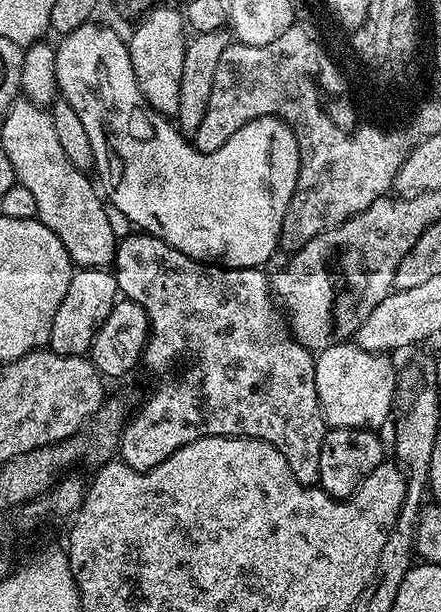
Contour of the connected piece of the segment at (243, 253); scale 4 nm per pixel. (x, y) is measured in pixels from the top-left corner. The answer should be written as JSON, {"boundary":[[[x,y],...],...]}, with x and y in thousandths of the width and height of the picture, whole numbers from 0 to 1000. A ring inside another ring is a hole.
{"boundary":[[[218,36],[188,38],[184,44],[168,47],[156,57],[147,57],[134,65],[136,70],[127,77],[127,139],[143,167],[161,172],[168,185],[177,185],[177,191],[186,194],[186,204],[195,211],[195,224],[204,224],[204,243],[213,243],[209,271],[234,324],[270,346],[281,348],[295,364],[315,373],[324,382],[347,384],[376,394],[376,400],[422,413],[422,420],[510,436],[596,438],[605,423],[635,404],[639,361],[649,355],[649,342],[667,322],[667,309],[680,281],[680,245],[660,208],[646,196],[628,194],[621,188],[596,188],[583,194],[569,194],[565,201],[542,203],[519,219],[512,237],[483,247],[449,245],[433,232],[422,230],[420,222],[408,219],[388,193],[361,188],[356,181],[338,180],[329,173],[317,160],[313,136],[304,132],[304,106],[295,106],[295,87],[283,59],[279,56],[272,59],[254,44],[234,44],[231,39]]]}

